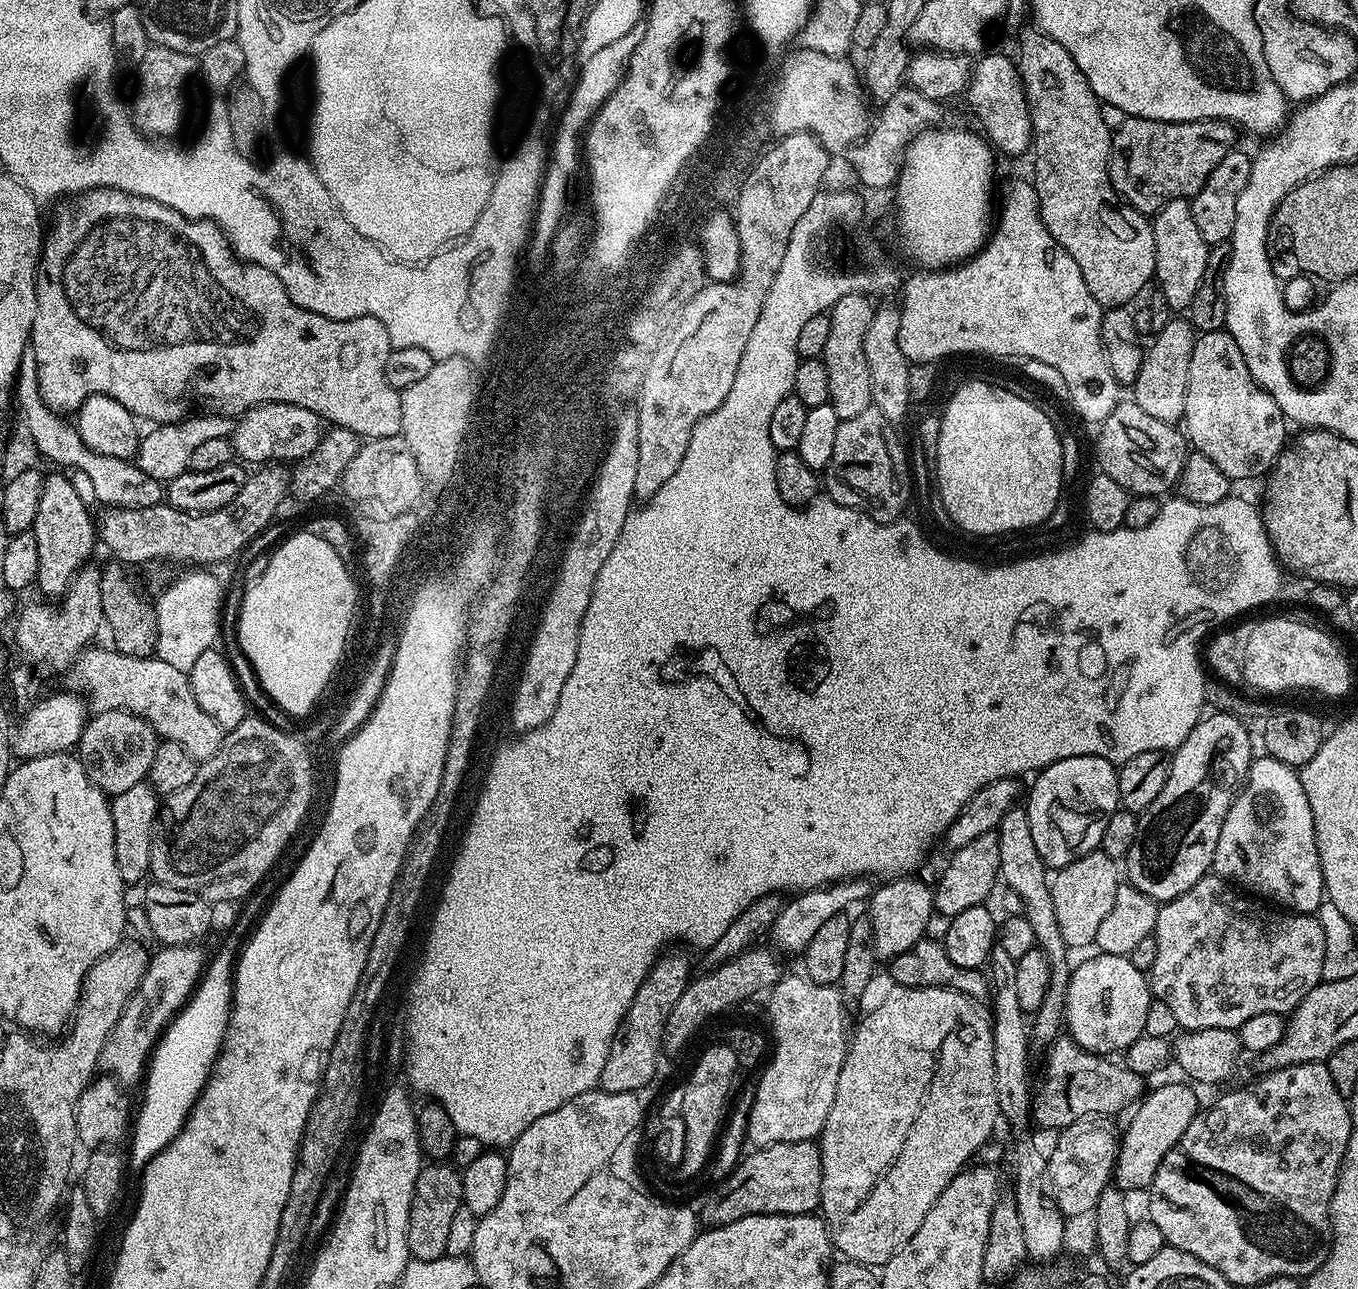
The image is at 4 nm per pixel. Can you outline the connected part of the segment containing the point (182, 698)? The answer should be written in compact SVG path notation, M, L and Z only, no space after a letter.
M89 646L83 652L79 652L76 659L66 669L69 684L67 684L67 687L73 693L83 697L87 707L93 713L105 712L106 710L122 710L134 714L145 720L154 729L160 740L178 742L182 746L182 750L186 750L186 754L190 754L197 762L209 760L216 753L218 746L225 738L225 729L220 728L218 722L214 722L214 718L210 718L198 706L198 702L194 702L194 694L190 690L187 672L170 666L169 663L157 659L155 655L146 658L130 658L108 646L105 646L105 648L96 647Z

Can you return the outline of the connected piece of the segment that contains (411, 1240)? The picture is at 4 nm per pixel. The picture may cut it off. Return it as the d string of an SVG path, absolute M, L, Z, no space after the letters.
M432 1162L421 1167L418 1174L418 1182L414 1186L414 1198L410 1206L410 1222L408 1223L408 1250L411 1259L439 1261L439 1256L446 1253L446 1238L450 1235L450 1222L454 1219L454 1214L462 1206L462 1182L460 1172L451 1163Z

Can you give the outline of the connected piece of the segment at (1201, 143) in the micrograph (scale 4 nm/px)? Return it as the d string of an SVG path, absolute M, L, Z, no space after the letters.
M1129 116L1112 134L1108 177L1121 200L1145 214L1155 214L1166 202L1188 200L1210 178L1214 166L1226 158L1236 140L1237 125L1227 120L1162 122Z

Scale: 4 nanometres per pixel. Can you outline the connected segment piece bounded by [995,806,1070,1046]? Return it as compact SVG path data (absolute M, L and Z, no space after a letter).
M1017 806L1006 810L1002 822L996 828L998 838L998 858L1000 859L1000 880L1008 883L1008 888L1020 899L1022 915L1030 922L1034 930L1036 947L1046 954L1050 962L1050 986L1046 990L1046 998L1042 998L1042 1006L1030 1020L1030 1036L1041 1046L1047 1046L1061 1035L1065 1027L1064 1022L1064 996L1068 992L1068 977L1070 963L1068 943L1062 938L1062 930L1058 930L1058 918L1054 918L1054 902L1050 887L1050 872L1042 862L1038 850L1034 846L1034 837L1030 834L1030 818L1028 809Z

